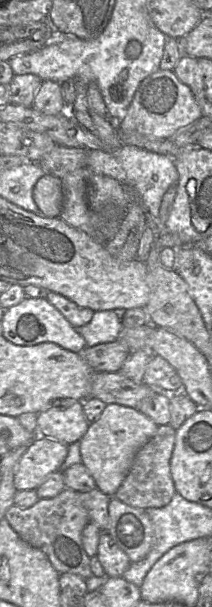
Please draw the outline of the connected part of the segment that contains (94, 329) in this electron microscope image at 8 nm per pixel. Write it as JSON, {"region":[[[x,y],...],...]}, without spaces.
{"region":[[[96,311],[89,323],[76,328],[85,339],[87,347],[118,340],[123,327],[120,312],[122,311]]]}

